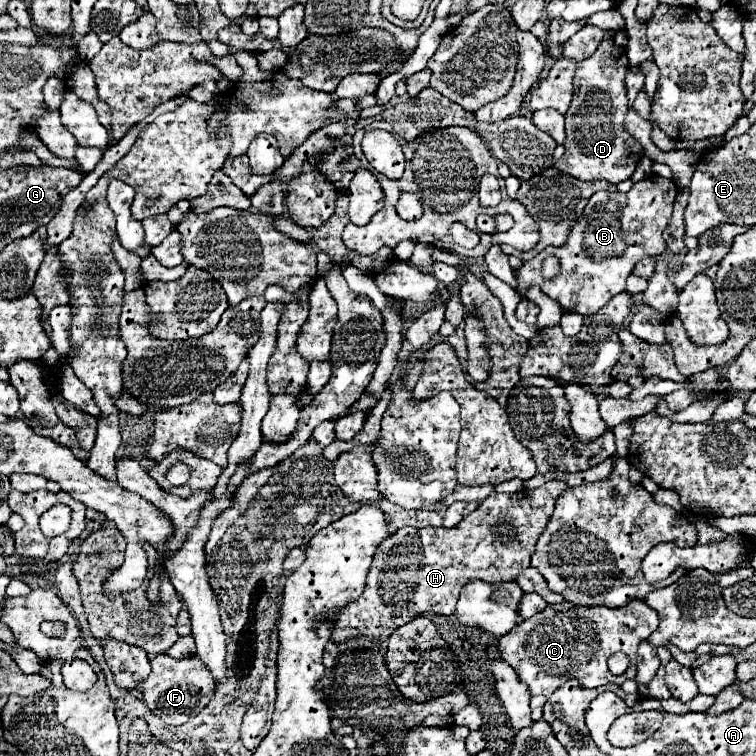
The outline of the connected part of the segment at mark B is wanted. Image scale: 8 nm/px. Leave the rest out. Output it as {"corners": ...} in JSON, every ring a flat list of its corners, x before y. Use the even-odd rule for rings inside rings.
{"corners":[[652,175,636,185,628,193,620,191,598,191,588,201,580,221,576,221,570,239,564,247,548,247,534,259,526,261,518,271,518,293,532,285,540,285,546,295,556,299,564,311,594,315,602,309,614,295,624,291,626,279,632,273,634,265,644,257,658,257,666,251,666,241,662,239,662,231,666,229,672,203,678,195,676,183,658,175],[548,255,556,255,562,261,562,271,554,279,542,277,542,263]]}

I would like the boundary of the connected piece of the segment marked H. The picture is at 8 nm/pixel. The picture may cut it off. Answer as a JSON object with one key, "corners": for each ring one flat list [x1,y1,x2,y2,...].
{"corners":[[548,481,538,489,522,489,512,495,492,491,476,511,452,529,398,529,380,543,366,577,364,593,330,619,334,623,330,639,334,643,346,643,362,635,384,643,390,639,394,629,424,613,454,615,460,589,470,579,482,579,488,583,516,581,520,571,530,565,534,545,562,491,562,481]]}

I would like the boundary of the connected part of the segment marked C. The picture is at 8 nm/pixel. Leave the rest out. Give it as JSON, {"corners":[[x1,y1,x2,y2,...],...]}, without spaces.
{"corners":[[635,599,616,609,578,607,564,601,560,605,548,605,544,611,502,635,498,649,500,657,520,673,520,681,526,681,532,695,550,697,568,679,578,679,584,687,600,687,606,683,622,685,626,679,636,677,636,667,628,667,620,677,610,675,606,667,608,657,622,651,634,659,640,641,656,631,658,621,658,613,643,600]]}

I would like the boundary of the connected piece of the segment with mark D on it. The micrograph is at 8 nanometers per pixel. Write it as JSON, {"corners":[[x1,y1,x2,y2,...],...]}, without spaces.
{"corners":[[612,33,602,39,600,49,592,57,576,65,574,97,566,113,566,153,554,161,558,171,582,181,604,179,614,185,632,177,638,161,644,157,644,149,624,129,626,113,630,109,624,81,628,67,626,49,614,43]]}

